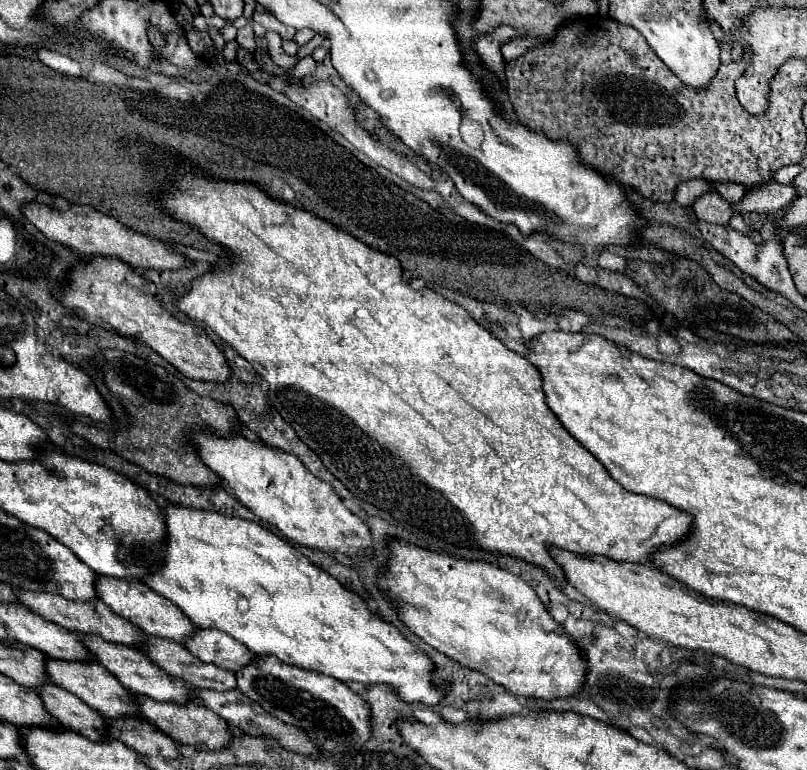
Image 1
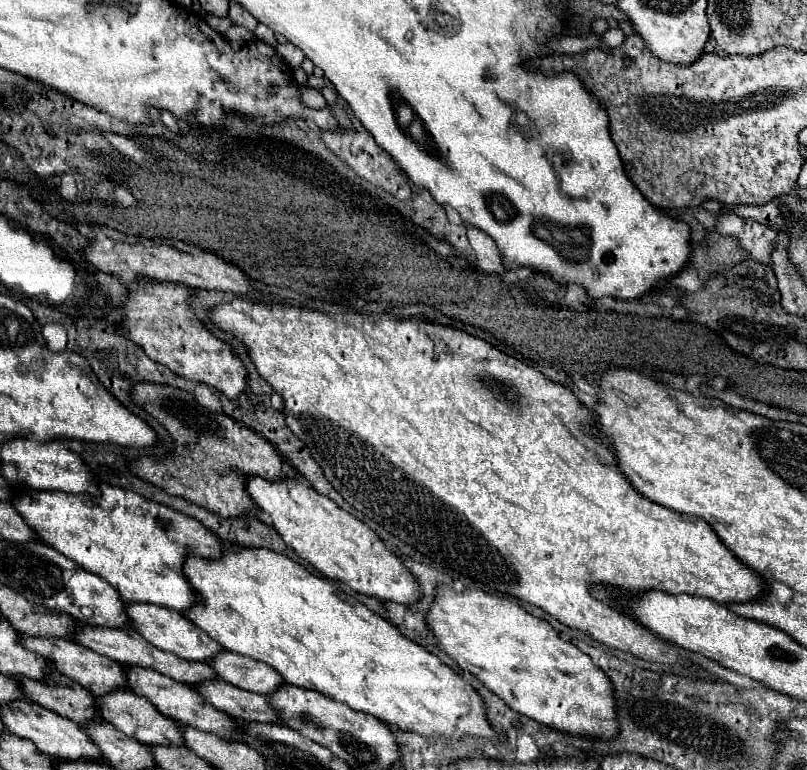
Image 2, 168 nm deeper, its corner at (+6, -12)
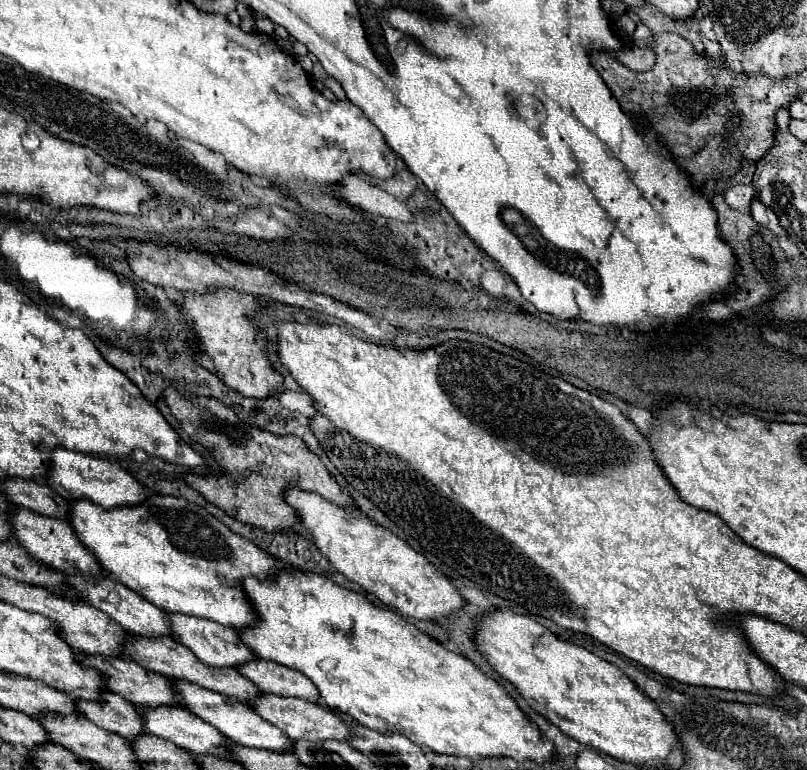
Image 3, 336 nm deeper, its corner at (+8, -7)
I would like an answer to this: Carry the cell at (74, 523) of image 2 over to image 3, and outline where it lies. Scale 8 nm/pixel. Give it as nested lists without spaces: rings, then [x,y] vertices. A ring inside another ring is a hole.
[[[152,493],[138,505],[124,505],[108,511],[88,499],[70,499],[68,507],[68,523],[72,525],[72,531],[80,537],[80,543],[90,553],[96,553],[96,559],[100,565],[104,565],[104,571],[130,589],[136,589],[140,597],[148,597],[152,605],[160,605],[160,609],[168,613],[202,617],[228,627],[248,627],[256,621],[256,615],[240,589],[240,579],[248,575],[266,579],[280,569],[276,559],[272,559],[266,551],[232,533],[206,509],[180,497]]]

